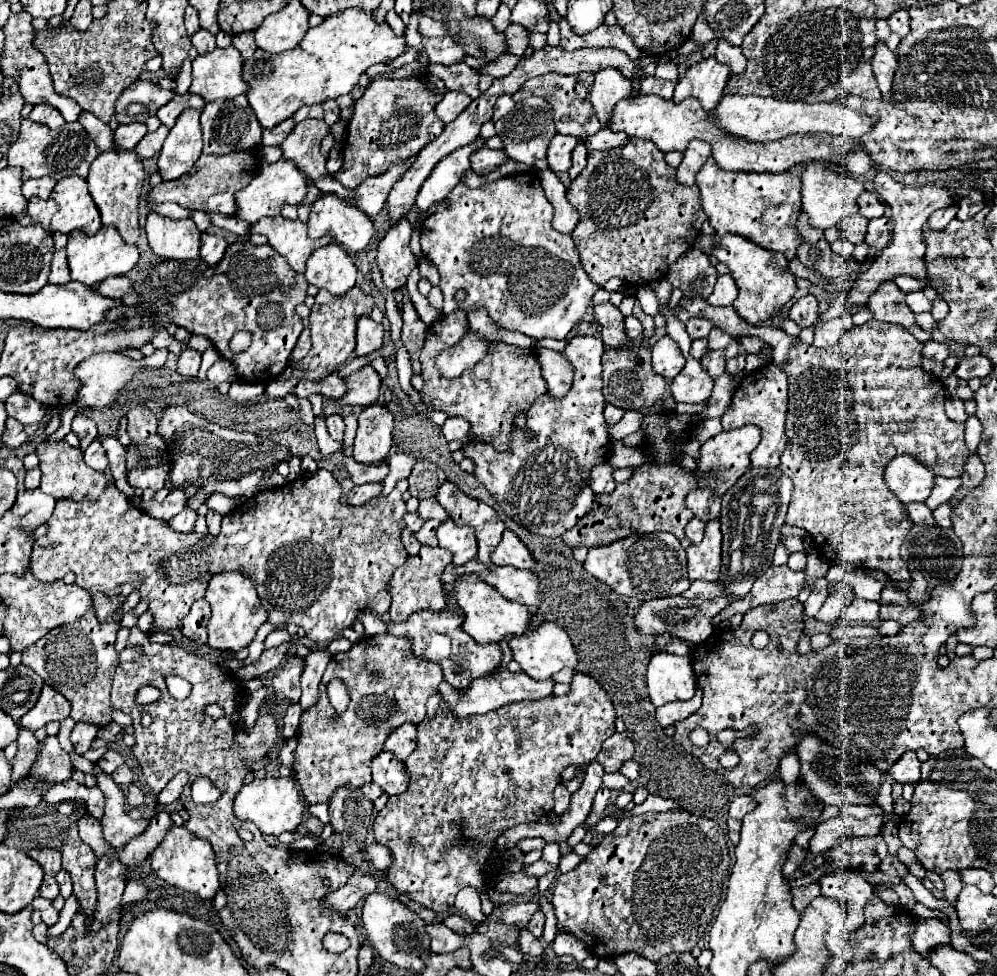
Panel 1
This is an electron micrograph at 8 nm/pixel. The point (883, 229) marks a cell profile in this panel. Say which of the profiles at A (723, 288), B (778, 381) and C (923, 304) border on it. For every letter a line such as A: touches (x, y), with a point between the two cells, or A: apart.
A: apart
B: apart
C: apart

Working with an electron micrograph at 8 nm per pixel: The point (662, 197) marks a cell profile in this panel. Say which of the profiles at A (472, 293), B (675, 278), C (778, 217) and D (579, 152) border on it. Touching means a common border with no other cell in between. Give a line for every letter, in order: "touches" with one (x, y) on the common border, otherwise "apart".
A: touches (581, 263)
B: touches (677, 259)
C: touches (700, 202)
D: touches (583, 168)

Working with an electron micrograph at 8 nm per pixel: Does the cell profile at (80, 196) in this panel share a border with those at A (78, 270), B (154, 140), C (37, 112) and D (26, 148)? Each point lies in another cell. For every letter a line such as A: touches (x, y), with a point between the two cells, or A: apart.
A: touches (84, 233)
B: apart
C: apart
D: touches (71, 175)

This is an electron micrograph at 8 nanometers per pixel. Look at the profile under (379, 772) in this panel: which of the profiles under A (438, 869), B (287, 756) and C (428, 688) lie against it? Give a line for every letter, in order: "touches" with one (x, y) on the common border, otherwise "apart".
A: touches (408, 780)
B: apart
C: touches (369, 766)

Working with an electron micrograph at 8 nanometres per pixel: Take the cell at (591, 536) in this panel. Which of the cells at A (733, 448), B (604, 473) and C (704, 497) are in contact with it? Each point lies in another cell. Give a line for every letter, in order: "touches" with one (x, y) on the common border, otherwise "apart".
A: touches (696, 479)
B: touches (607, 493)
C: touches (684, 502)

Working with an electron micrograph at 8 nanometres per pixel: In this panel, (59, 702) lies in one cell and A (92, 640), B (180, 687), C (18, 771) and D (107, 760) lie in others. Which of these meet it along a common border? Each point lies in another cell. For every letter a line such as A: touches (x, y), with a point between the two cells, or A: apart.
A: touches (61, 695)
B: apart
C: touches (27, 727)
D: apart

